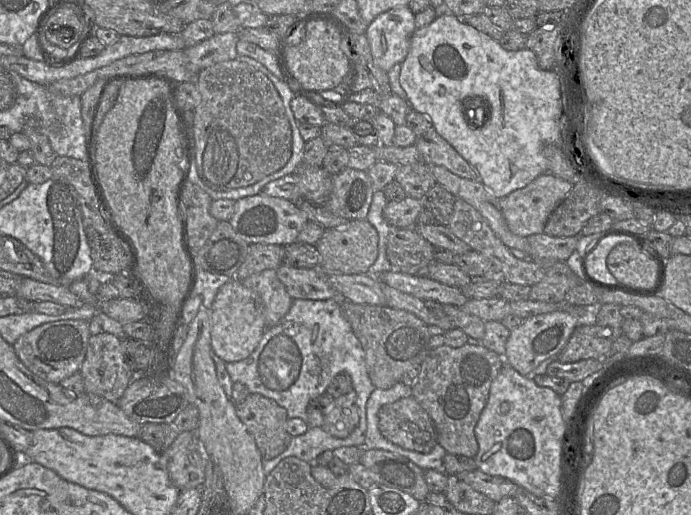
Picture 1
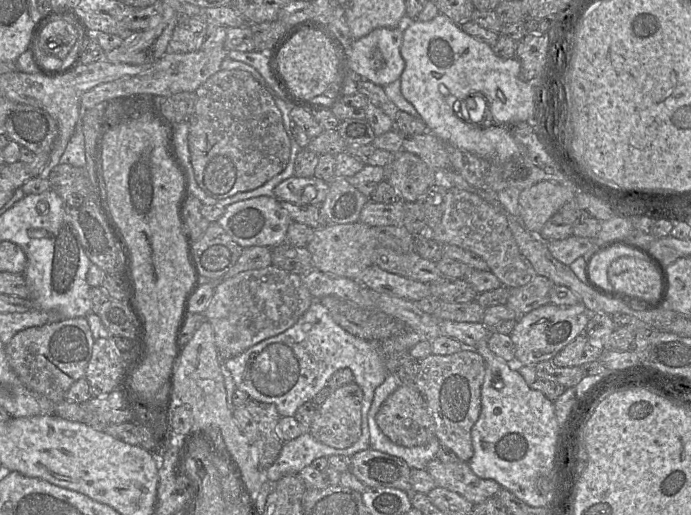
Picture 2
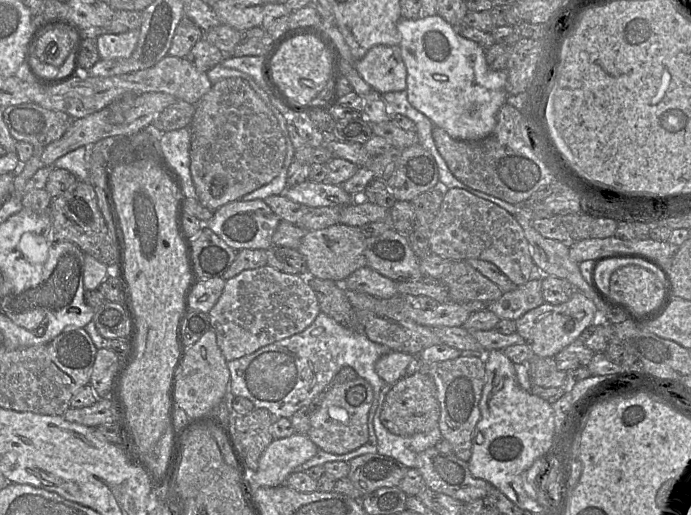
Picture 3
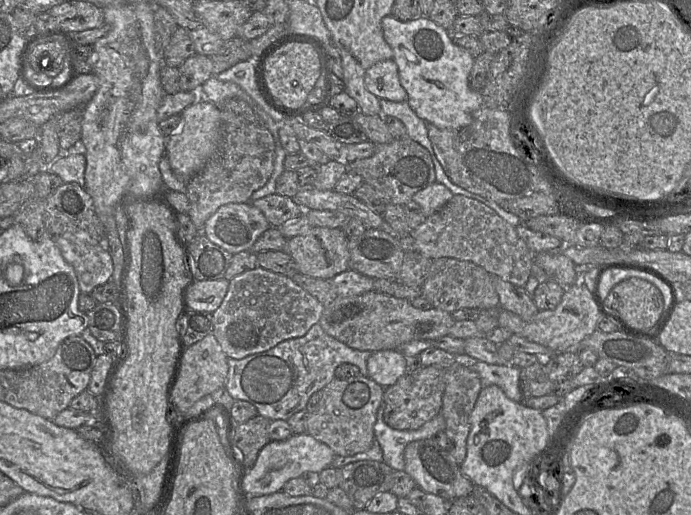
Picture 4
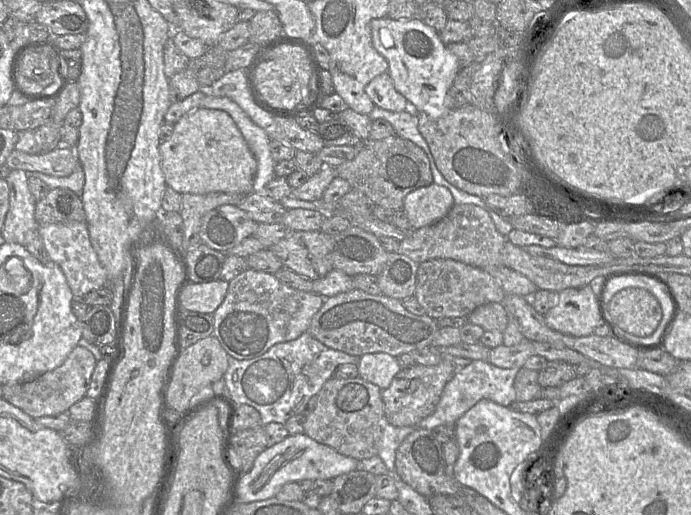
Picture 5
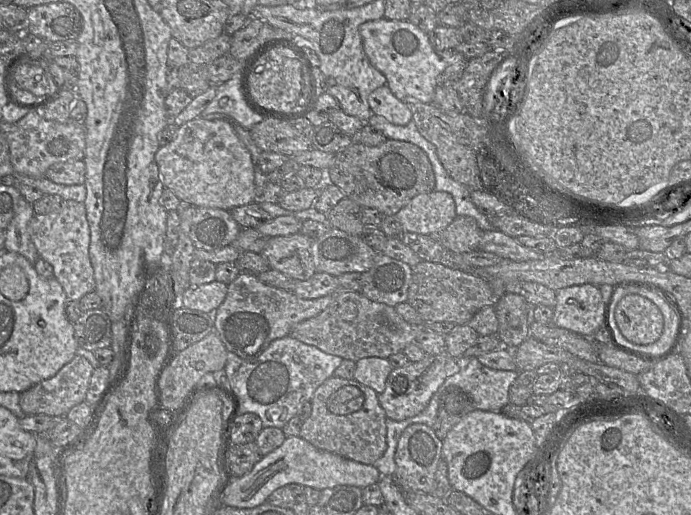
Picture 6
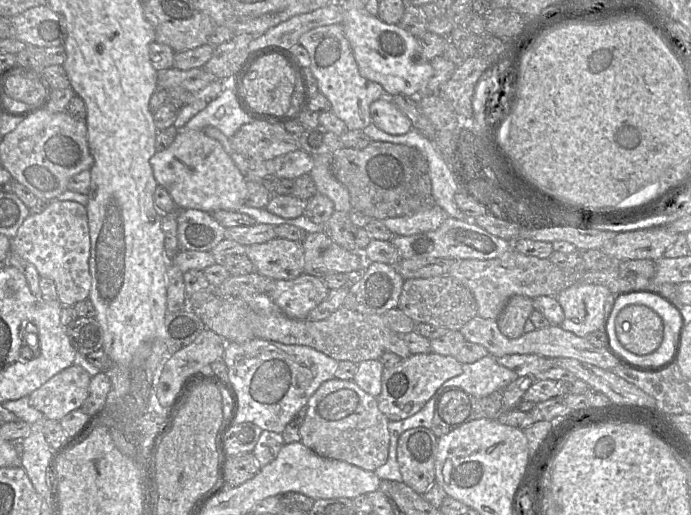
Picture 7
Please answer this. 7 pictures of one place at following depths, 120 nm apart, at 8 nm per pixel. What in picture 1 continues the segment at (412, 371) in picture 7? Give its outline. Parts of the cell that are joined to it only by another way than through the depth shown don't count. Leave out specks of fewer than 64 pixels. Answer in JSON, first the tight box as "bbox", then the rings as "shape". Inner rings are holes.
{"bbox":[378,396,437,453],"shape":[[[413,396],[383,405],[378,410],[378,428],[388,441],[410,451],[428,453],[437,444],[434,423]]]}

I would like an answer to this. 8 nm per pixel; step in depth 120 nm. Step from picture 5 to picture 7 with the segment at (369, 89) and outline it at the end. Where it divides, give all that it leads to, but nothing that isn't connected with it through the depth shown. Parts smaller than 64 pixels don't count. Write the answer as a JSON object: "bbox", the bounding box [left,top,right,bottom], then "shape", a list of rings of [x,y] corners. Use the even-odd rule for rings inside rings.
{"bbox":[370,96,412,135],"shape":[[[388,96],[374,101],[370,106],[372,123],[391,135],[403,135],[412,129],[411,121],[391,102]]]}

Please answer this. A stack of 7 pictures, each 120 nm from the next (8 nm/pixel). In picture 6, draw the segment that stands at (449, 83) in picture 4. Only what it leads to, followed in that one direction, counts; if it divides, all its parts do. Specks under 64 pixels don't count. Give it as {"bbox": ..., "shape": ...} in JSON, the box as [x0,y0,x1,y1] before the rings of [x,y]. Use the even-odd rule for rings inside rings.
{"bbox":[360,18,446,103],"shape":[[[385,18],[367,21],[360,25],[364,52],[371,65],[387,79],[391,92],[403,102],[433,103],[438,77],[446,63],[436,52],[425,33],[410,21],[394,21]]]}

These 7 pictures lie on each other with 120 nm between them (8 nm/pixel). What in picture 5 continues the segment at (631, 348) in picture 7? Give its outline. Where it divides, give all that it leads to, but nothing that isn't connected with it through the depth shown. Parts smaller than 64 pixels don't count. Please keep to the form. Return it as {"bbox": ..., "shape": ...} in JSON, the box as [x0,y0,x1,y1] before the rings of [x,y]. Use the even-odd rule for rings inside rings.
{"bbox":[606,288,662,337],"shape":[[[643,288],[620,290],[606,305],[607,316],[619,329],[636,337],[648,337],[662,319],[658,298]]]}

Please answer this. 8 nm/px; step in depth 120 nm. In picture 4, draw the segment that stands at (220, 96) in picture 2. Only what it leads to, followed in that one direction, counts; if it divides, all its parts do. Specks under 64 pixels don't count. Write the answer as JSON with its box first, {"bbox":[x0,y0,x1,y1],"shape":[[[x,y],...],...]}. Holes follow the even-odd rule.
{"bbox":[185,98,276,232],"shape":[[[231,98],[216,106],[221,118],[219,147],[203,169],[187,182],[185,193],[190,202],[187,215],[199,232],[221,206],[249,203],[252,194],[271,177],[276,157],[273,135],[245,101]]]}

